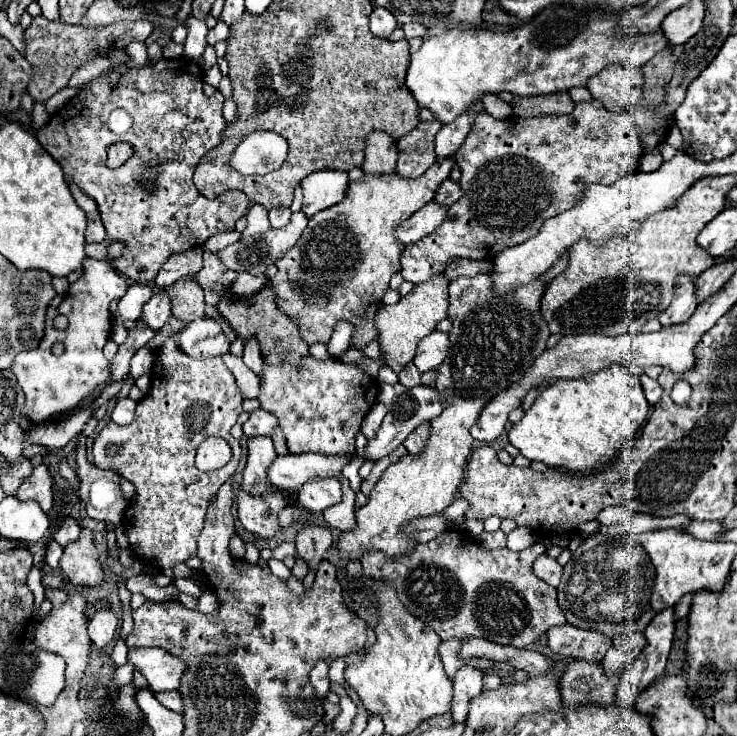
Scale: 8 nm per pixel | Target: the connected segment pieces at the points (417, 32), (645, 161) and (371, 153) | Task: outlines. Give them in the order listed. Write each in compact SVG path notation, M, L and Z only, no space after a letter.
M407 23L407 25L403 25L403 31L405 31L407 39L411 39L411 37L425 37L427 35L427 27L419 25L419 23Z
M651 151L651 153L645 153L641 157L641 169L643 171L655 171L655 169L659 169L661 163L663 163L663 157L659 151Z
M371 133L371 137L367 139L363 173L391 175L395 173L395 163L397 163L397 143L389 135Z

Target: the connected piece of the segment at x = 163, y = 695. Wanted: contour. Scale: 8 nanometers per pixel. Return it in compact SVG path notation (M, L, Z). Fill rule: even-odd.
M159 691L155 693L155 699L165 705L167 709L173 709L173 711L183 711L183 703L181 703L181 693L179 691Z

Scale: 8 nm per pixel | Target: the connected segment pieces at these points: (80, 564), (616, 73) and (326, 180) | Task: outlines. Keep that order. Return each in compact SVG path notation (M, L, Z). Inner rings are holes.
M81 529L79 541L69 543L63 549L59 567L65 581L71 585L97 587L103 581L103 569L93 545L93 533L89 529Z
M631 63L607 65L595 77L589 79L587 89L603 103L607 111L627 111L627 107L639 103L643 87L643 73Z
M315 171L301 183L303 187L303 207L301 211L307 217L337 205L349 187L347 173L343 171Z

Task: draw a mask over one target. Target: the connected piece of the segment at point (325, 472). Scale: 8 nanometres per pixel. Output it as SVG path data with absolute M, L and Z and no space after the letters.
M301 453L301 455L283 455L275 457L269 467L271 485L285 493L299 491L309 479L327 479L339 477L343 465L357 459L357 453L345 455L319 455L319 453Z

